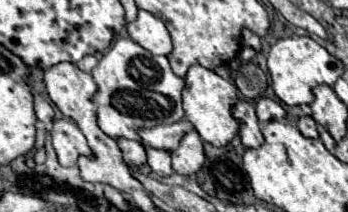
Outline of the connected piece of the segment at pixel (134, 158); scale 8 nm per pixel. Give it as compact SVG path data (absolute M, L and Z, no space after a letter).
M116 140L122 154L124 154L124 162L128 166L142 166L146 164L146 150L136 142L136 140Z

